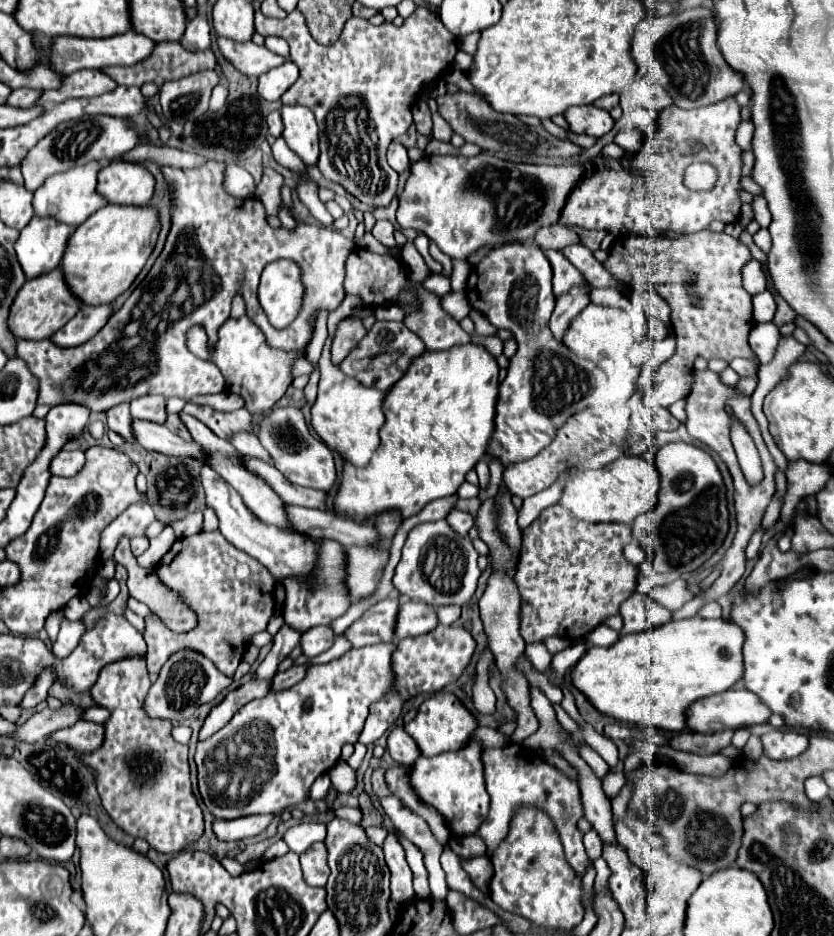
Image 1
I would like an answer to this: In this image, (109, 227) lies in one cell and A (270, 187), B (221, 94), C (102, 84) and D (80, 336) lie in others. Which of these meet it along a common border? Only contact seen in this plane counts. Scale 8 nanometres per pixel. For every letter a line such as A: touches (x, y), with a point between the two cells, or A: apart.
A: apart
B: apart
C: apart
D: touches (96, 305)

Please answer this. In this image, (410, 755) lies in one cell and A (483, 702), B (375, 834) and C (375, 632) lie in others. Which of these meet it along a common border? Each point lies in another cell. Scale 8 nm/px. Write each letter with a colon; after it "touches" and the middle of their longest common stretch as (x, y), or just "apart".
A: apart
B: apart
C: apart

